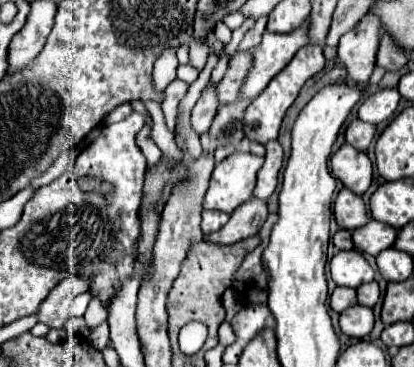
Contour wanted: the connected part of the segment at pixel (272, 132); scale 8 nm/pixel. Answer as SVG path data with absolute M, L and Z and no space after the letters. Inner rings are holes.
M305 45L301 47L295 57L287 63L287 67L277 73L273 79L271 79L271 85L267 85L267 89L255 99L251 101L251 105L245 109L245 119L243 119L243 135L255 143L261 143L261 145L267 145L269 141L277 139L277 133L279 133L279 125L285 117L285 111L293 105L293 101L297 99L301 87L305 85L307 79L311 79L313 75L317 75L325 65L325 57L323 57L323 47L321 45Z

